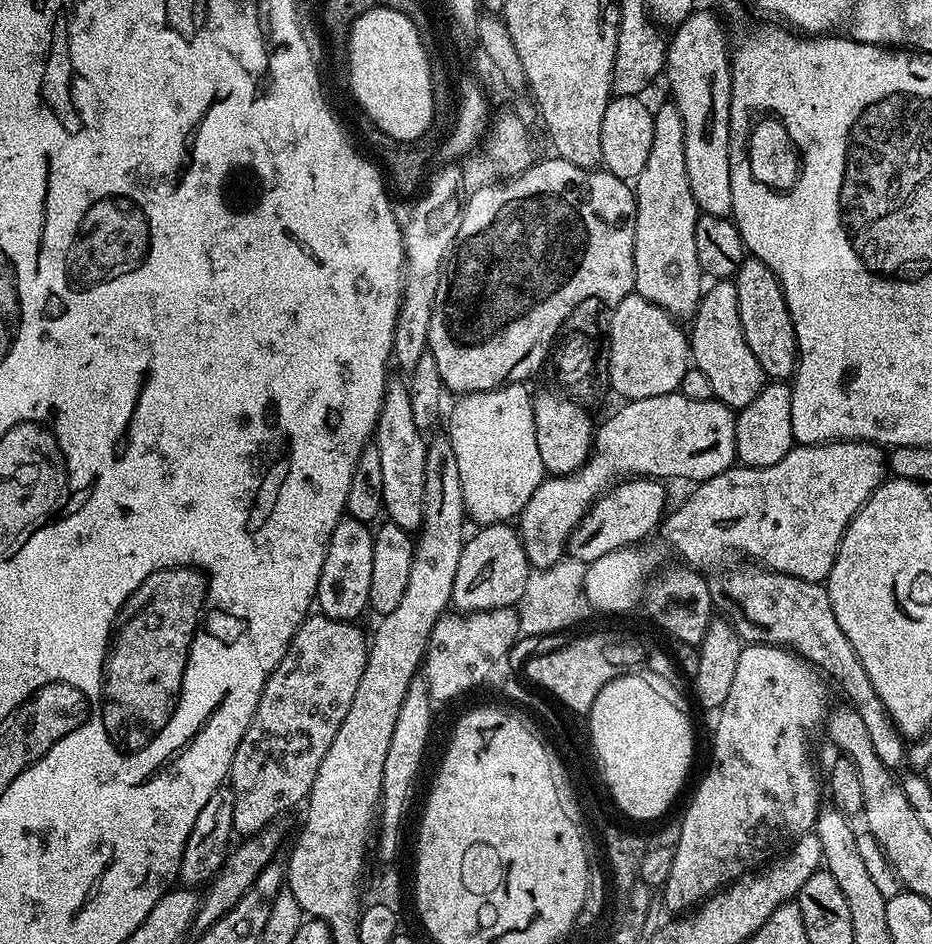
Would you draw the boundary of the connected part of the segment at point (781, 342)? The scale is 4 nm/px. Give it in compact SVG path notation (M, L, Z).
M745 258L736 271L734 283L738 294L742 334L746 338L746 346L750 346L750 354L758 358L758 366L762 366L769 381L787 381L796 371L798 349L794 322L790 318L784 288L780 285L779 278L761 260Z

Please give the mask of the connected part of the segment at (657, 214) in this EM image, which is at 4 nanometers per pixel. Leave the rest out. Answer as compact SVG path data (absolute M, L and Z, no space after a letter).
M665 102L655 109L654 142L650 142L650 158L642 166L642 174L634 181L636 193L636 237L634 238L634 274L636 275L635 295L654 302L677 322L691 321L700 304L702 273L696 249L696 218L698 209L694 194L690 194L690 178L686 178L686 134L682 114L678 114L676 105Z

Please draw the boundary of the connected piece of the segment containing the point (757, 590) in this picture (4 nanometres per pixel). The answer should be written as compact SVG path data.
M768 570L760 571L764 572L736 572L732 576L730 623L738 630L741 641L791 646L805 661L825 668L840 683L841 690L850 698L851 706L861 715L874 752L882 764L889 768L902 764L906 756L903 737L894 727L883 702L876 697L874 682L870 682L870 674L866 674L854 646L850 646L842 626L838 626L838 618L827 591L819 583L810 580L797 580L794 576L773 574Z

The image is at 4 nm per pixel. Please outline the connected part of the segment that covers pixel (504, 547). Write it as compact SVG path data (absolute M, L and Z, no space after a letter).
M508 522L485 524L477 529L462 547L453 580L451 605L460 612L513 607L524 594L530 571L520 533Z

